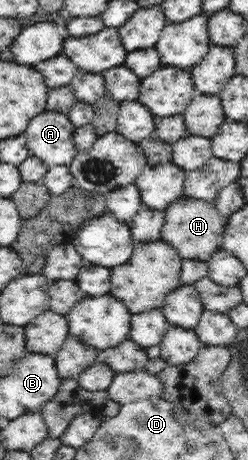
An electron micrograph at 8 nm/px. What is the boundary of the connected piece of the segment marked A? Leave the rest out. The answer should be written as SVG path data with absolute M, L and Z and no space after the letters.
M45 110L24 131L29 153L48 167L70 166L77 153L72 140L75 129L66 113Z

